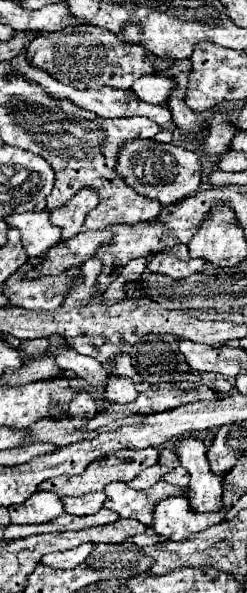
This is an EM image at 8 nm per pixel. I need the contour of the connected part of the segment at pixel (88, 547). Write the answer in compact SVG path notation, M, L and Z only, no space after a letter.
M80 544L78 548L72 548L68 552L52 552L42 556L42 562L52 568L76 568L86 560L86 556L92 552L94 544Z

